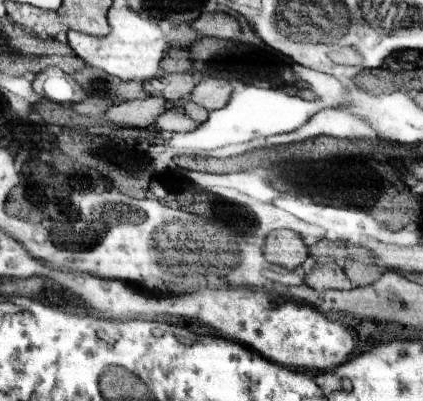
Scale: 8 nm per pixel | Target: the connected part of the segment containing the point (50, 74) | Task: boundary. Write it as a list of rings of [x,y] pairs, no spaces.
[[[49,67],[37,73],[33,89],[41,97],[47,97],[55,103],[77,103],[87,97],[87,93],[77,85],[77,81],[69,73],[63,73],[57,67]]]

